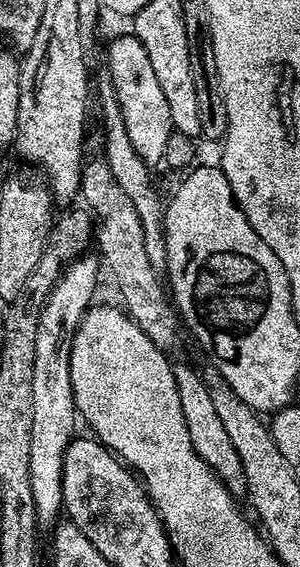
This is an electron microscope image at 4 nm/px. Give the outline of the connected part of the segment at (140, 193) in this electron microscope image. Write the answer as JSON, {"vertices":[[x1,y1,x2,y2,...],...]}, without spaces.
{"vertices":[[109,70,93,72,92,87,98,91,98,107,102,110,102,123,106,126,106,155,104,162,116,177,116,185,128,193,128,201,132,201,132,209,136,209,136,217,140,217,140,229,144,229,144,250,148,253,148,261,152,269,162,273,166,270,166,228,164,226,164,199,158,196,158,191,154,188,154,179,151,168,136,153,132,146,131,139,128,138,128,129,124,125,124,113,120,113,120,101,116,101,116,89,112,83]]}

